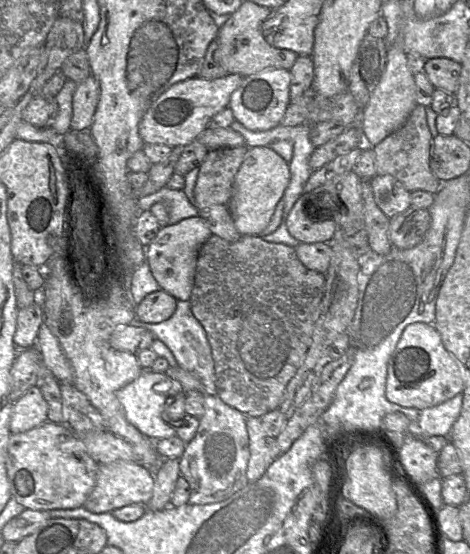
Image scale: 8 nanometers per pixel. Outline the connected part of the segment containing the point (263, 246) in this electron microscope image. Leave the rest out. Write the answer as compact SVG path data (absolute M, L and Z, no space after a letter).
M215 234L201 246L195 270L194 285L189 299L191 311L203 326L214 361L217 396L227 405L239 410L246 416L261 417L277 409L283 398L286 386L303 363L306 352L312 342L314 324L319 315L320 303L324 294L325 274L306 268L298 259L295 248L283 244L265 241L260 236L242 235L236 242L229 242Z

